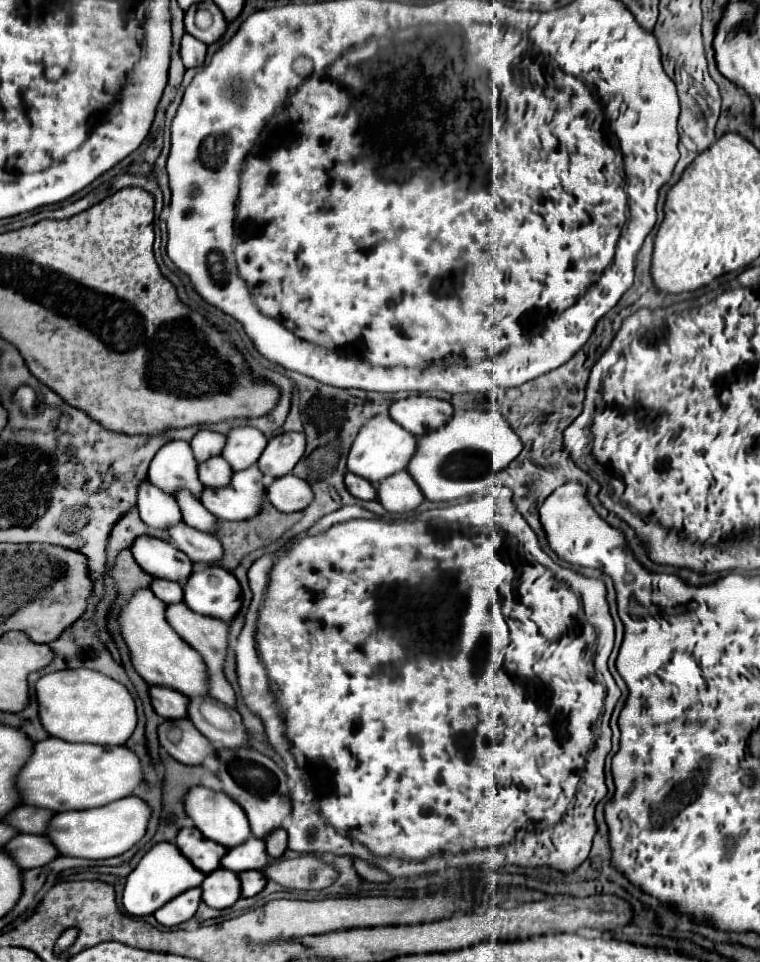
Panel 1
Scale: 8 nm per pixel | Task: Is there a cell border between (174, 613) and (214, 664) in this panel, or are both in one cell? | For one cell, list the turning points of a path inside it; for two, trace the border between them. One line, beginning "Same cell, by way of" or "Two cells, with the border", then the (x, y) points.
Same cell, by way of (183, 627)

